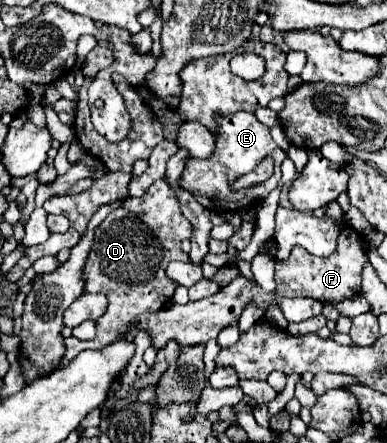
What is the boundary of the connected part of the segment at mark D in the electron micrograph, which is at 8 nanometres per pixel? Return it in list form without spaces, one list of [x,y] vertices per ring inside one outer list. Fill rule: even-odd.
[[[156,180],[144,196],[140,198],[128,198],[124,202],[122,208],[114,210],[112,214],[108,214],[108,218],[96,226],[94,230],[94,244],[92,244],[92,250],[88,254],[88,260],[86,260],[86,266],[84,266],[84,292],[102,292],[106,298],[108,298],[108,310],[102,318],[96,320],[96,336],[92,340],[78,340],[78,338],[66,338],[66,358],[62,360],[66,366],[78,352],[82,350],[88,350],[88,348],[100,348],[104,344],[110,344],[114,340],[118,340],[120,336],[126,336],[128,332],[128,338],[134,336],[134,324],[138,320],[140,314],[146,314],[146,312],[158,312],[164,308],[164,304],[172,298],[174,290],[176,290],[176,282],[170,280],[166,276],[166,266],[172,262],[172,260],[180,260],[180,262],[190,262],[188,254],[182,252],[180,244],[184,238],[190,238],[190,222],[184,218],[182,210],[180,210],[180,204],[178,204],[178,198],[174,194],[174,190],[164,182],[164,180]]]

